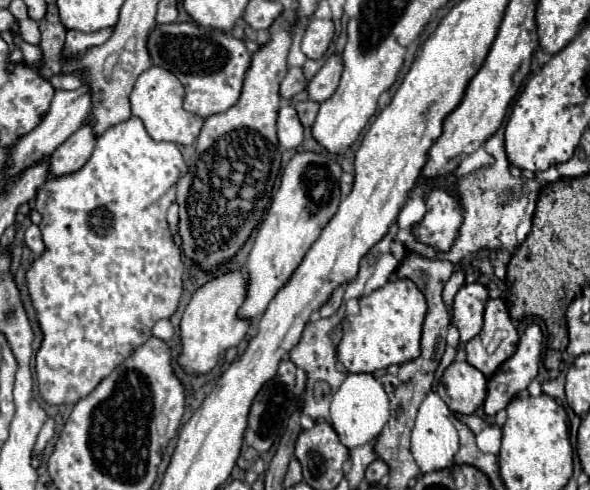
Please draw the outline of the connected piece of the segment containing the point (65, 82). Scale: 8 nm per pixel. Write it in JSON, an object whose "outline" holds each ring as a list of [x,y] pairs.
{"outline":[[[59,75],[59,77],[51,77],[51,83],[55,89],[79,89],[81,87],[81,79],[73,77],[73,75]]]}

